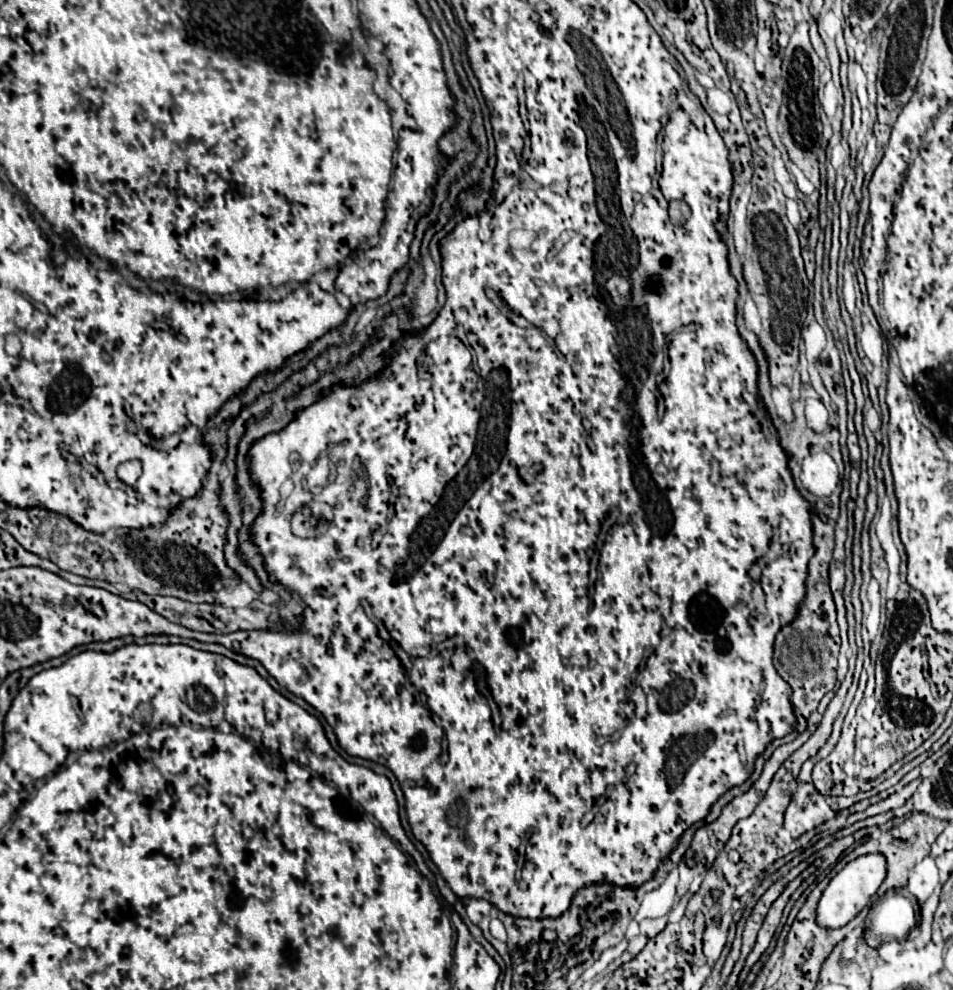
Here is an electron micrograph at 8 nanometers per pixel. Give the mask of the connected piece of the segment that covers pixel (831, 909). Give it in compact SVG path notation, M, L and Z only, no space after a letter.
M863 855L855 861L849 861L825 887L819 903L817 903L817 925L823 925L825 929L839 929L847 925L875 895L869 889L879 889L887 873L885 857L883 855Z

